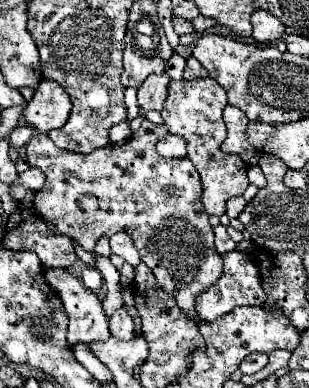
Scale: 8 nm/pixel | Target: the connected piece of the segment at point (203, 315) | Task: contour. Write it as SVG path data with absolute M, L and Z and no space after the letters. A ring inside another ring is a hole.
M230 251L222 255L224 259L224 271L222 277L218 279L216 285L212 285L212 289L204 291L200 299L196 299L196 309L200 313L200 321L214 321L226 313L230 313L234 307L240 305L264 305L266 301L266 293L260 289L260 273L256 269L256 263L240 253L240 251Z

